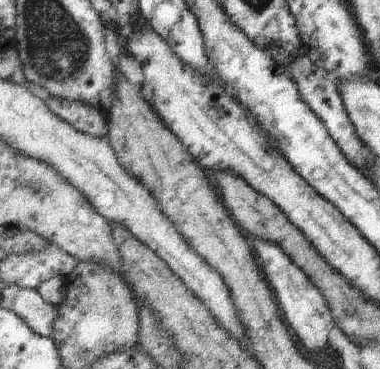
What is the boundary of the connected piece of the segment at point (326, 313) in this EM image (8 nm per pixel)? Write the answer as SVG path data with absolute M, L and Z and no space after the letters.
M248 237L253 251L259 256L258 264L265 274L265 280L275 292L276 302L283 312L288 325L295 330L294 334L299 336L301 344L309 352L323 352L328 347L328 338L332 334L332 328L336 326L331 316L327 301L321 291L307 278L307 275L279 248L276 244Z

